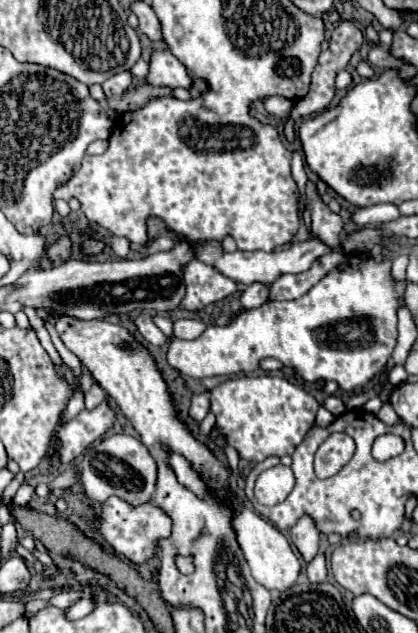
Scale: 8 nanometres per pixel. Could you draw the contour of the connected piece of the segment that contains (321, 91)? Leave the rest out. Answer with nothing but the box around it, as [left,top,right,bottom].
[284,19,364,142]

